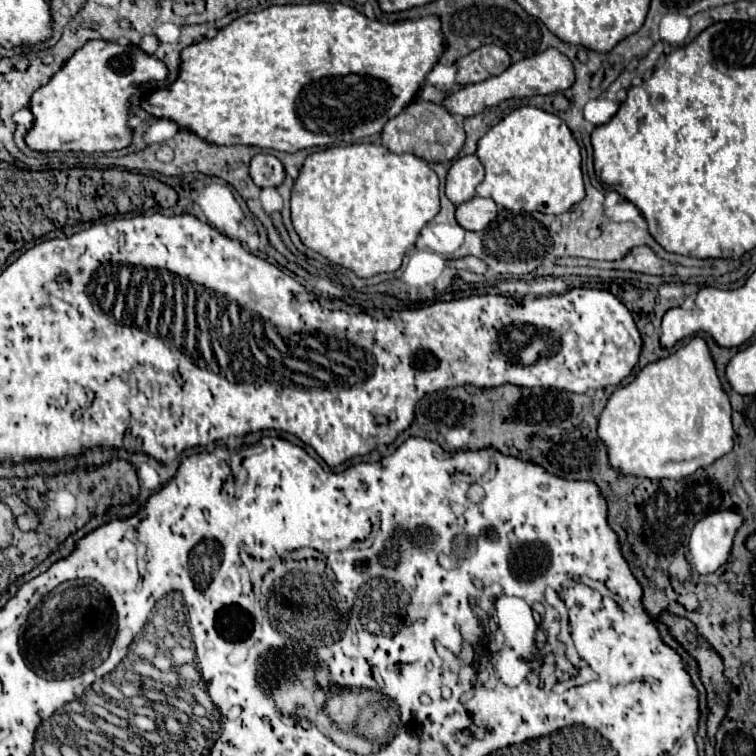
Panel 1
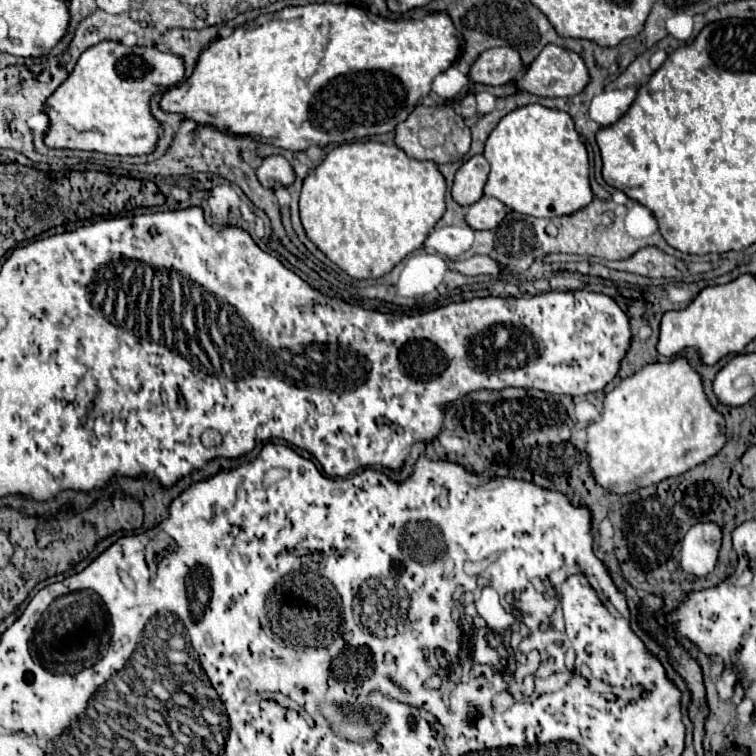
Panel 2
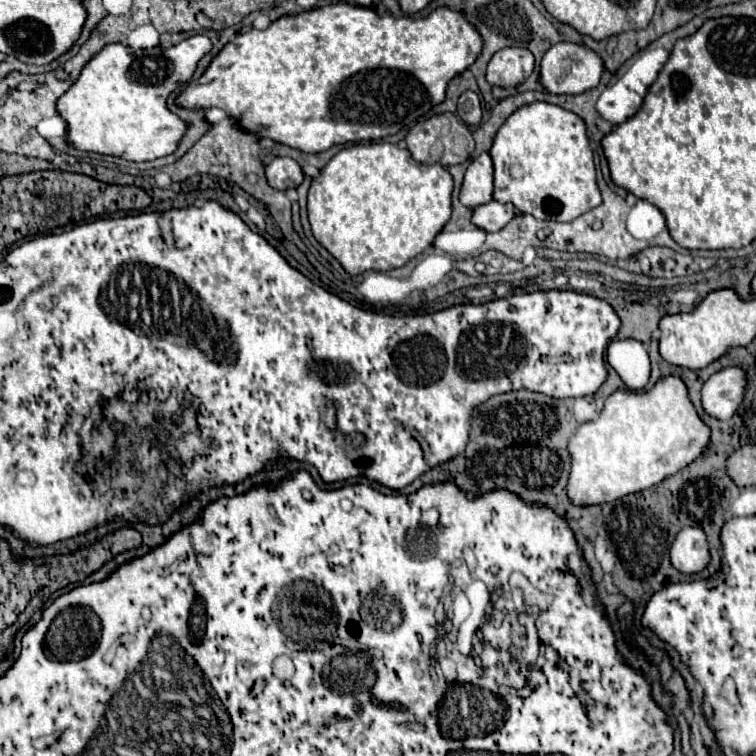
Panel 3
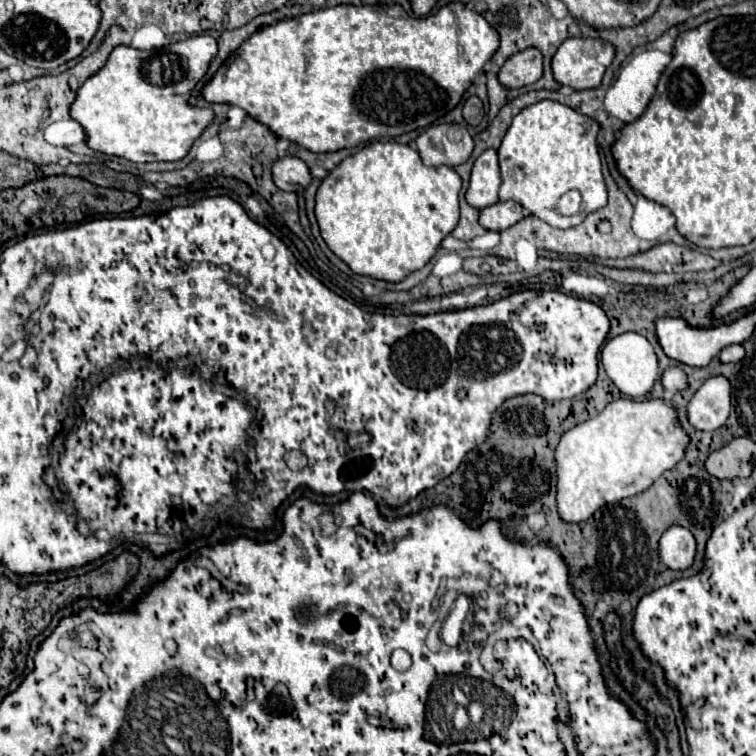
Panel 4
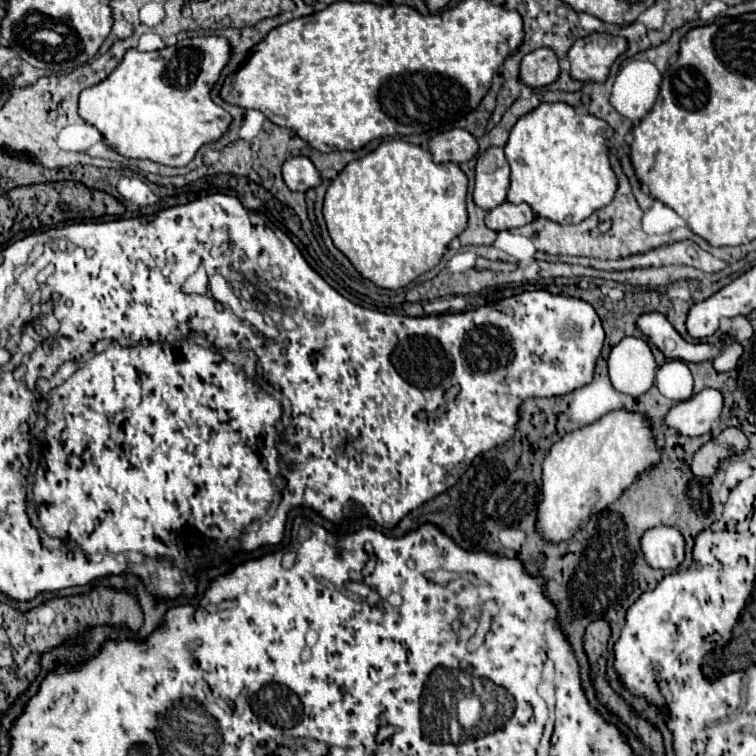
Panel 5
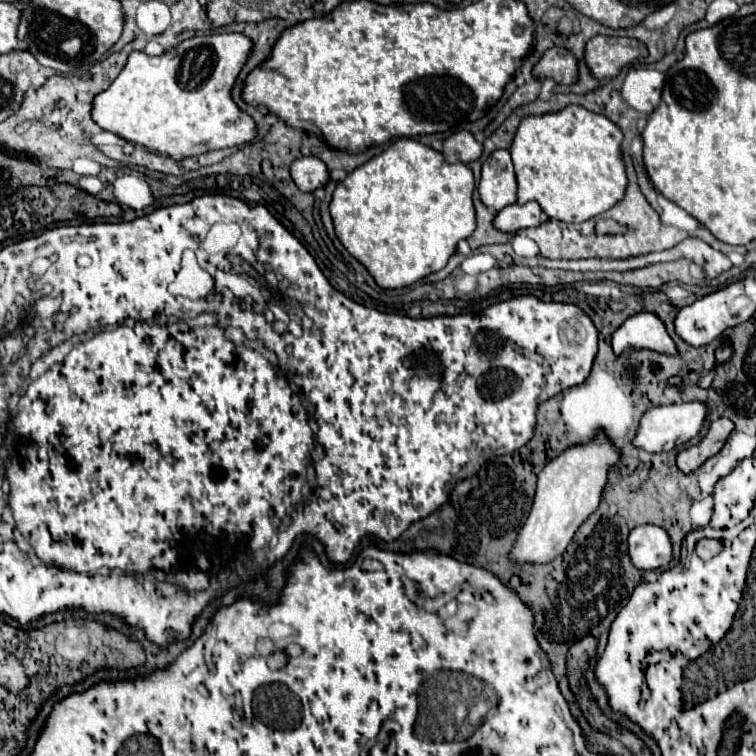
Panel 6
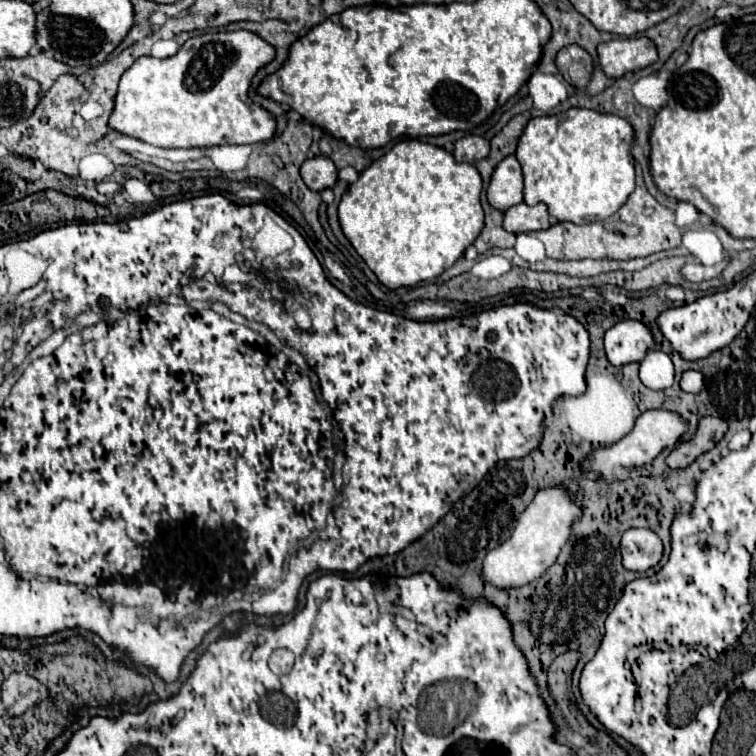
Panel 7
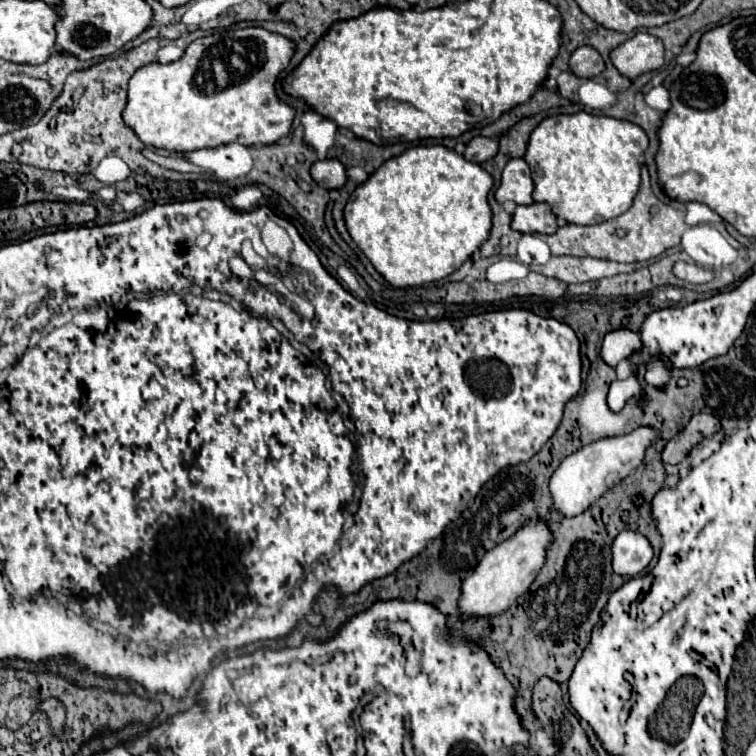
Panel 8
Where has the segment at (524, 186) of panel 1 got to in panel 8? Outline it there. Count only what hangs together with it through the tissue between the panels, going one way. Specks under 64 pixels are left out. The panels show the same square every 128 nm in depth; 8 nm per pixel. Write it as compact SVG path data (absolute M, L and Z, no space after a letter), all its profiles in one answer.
M588 112L560 114L544 118L530 134L524 160L530 166L534 202L550 204L554 216L572 224L598 224L620 216L632 206L632 200L640 186L640 162L642 152L648 146L644 130L628 120L616 120L610 116L594 116Z

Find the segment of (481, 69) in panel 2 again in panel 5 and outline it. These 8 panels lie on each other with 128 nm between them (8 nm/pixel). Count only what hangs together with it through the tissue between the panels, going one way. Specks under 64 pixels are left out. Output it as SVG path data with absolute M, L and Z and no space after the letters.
M550 48L528 52L520 64L520 82L530 88L542 88L558 78L558 58Z

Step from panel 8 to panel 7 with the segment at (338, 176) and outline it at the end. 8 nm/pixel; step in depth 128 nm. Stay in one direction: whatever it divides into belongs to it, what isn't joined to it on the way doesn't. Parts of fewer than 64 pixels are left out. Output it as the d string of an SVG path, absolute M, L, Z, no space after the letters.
M314 156L300 166L300 176L304 184L308 184L308 188L324 190L334 186L334 182L338 180L338 170L330 158Z

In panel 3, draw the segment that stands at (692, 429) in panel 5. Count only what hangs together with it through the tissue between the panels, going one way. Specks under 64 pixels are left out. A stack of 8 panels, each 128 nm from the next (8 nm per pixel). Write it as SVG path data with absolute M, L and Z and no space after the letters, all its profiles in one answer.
M736 366L724 368L712 374L708 382L704 382L702 406L710 416L718 420L728 420L744 402L746 388L748 388L748 380L742 368Z

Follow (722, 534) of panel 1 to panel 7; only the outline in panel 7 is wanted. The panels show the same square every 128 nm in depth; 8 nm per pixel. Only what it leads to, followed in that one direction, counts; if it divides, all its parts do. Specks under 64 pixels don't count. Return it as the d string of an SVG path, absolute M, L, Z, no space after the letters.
M630 528L620 542L622 564L626 570L646 572L662 560L662 540L650 528Z

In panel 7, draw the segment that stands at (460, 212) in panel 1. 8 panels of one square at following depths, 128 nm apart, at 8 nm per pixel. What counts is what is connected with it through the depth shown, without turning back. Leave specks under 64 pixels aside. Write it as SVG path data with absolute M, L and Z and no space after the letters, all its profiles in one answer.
M516 204L504 212L504 228L508 232L532 232L532 230L544 230L548 228L548 208L546 204Z

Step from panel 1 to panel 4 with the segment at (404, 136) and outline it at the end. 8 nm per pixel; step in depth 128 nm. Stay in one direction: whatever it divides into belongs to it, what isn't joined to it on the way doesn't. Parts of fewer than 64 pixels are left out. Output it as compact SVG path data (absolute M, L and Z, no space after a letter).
M452 122L424 130L416 138L416 150L426 166L458 166L470 158L474 146L466 126Z

